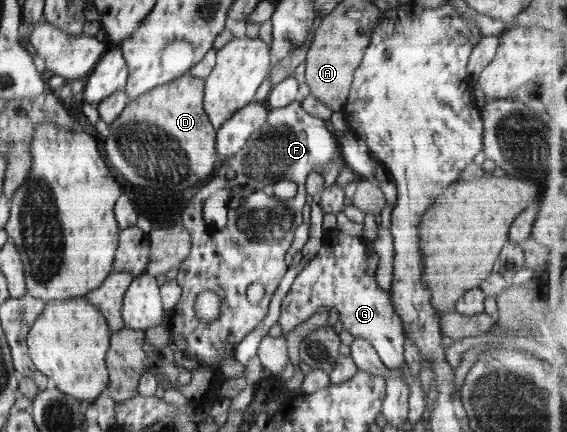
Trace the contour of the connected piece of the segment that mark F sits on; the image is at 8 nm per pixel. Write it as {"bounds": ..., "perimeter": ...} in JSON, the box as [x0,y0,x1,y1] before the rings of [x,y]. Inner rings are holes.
{"bounds":[169,100,339,365],"perimeter":[[[294,100],[287,106],[270,109],[266,123],[259,130],[252,132],[244,147],[223,162],[220,175],[216,175],[210,183],[204,185],[188,203],[182,215],[182,225],[184,230],[190,233],[191,251],[182,263],[179,263],[176,281],[182,289],[182,296],[172,311],[173,323],[170,324],[172,327],[169,327],[169,331],[185,337],[188,348],[184,352],[200,365],[212,365],[218,358],[226,359],[228,348],[235,350],[236,345],[266,318],[272,293],[278,289],[278,284],[288,269],[285,254],[293,243],[294,231],[303,223],[302,209],[309,203],[305,181],[316,167],[332,161],[336,151],[339,151],[338,140],[336,135],[326,128],[326,121],[304,111],[300,101]],[[220,189],[231,189],[231,199],[228,203],[227,225],[216,231],[205,225],[202,209],[208,197]],[[254,283],[264,285],[264,296],[258,304],[248,302],[245,292]],[[202,291],[213,291],[220,299],[219,315],[211,323],[199,321],[194,307],[196,297]]]}

